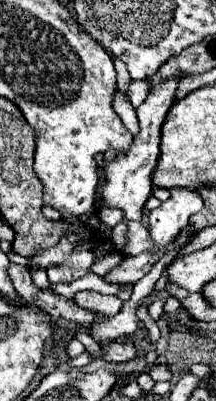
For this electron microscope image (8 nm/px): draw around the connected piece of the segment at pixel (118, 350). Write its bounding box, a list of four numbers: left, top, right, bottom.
[104,343,136,363]

